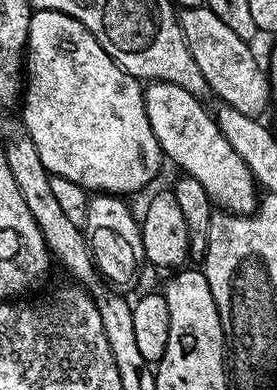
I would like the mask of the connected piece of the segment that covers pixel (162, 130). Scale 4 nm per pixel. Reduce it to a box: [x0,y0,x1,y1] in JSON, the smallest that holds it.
[144,82,258,216]

